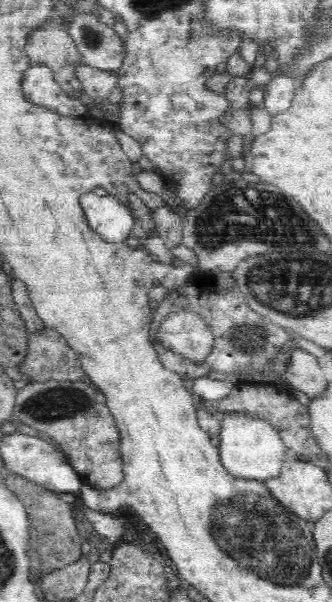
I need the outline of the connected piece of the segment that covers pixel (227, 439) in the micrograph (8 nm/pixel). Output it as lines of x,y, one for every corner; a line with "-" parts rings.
227,413
221,417
221,442
218,446
221,464
237,478
267,481
277,478
290,456
279,432
266,420
245,413

